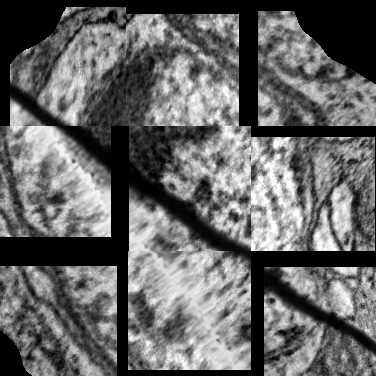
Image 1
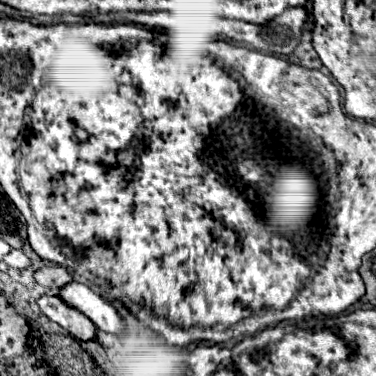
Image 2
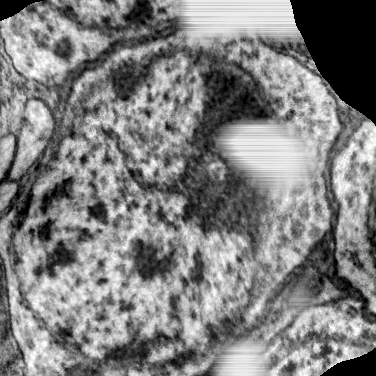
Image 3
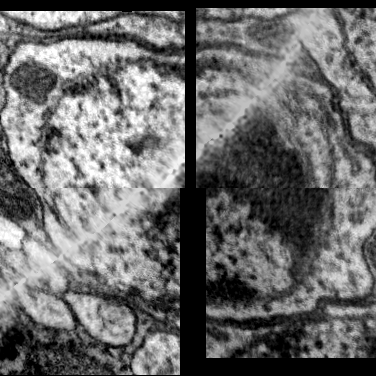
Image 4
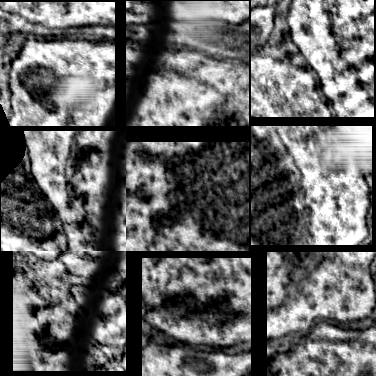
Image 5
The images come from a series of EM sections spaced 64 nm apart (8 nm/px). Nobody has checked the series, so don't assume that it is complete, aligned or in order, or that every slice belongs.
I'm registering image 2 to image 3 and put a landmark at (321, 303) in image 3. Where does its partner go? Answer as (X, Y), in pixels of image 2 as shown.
(273, 15)

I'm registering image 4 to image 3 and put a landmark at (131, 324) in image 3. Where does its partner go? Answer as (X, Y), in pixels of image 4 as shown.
(98, 108)

